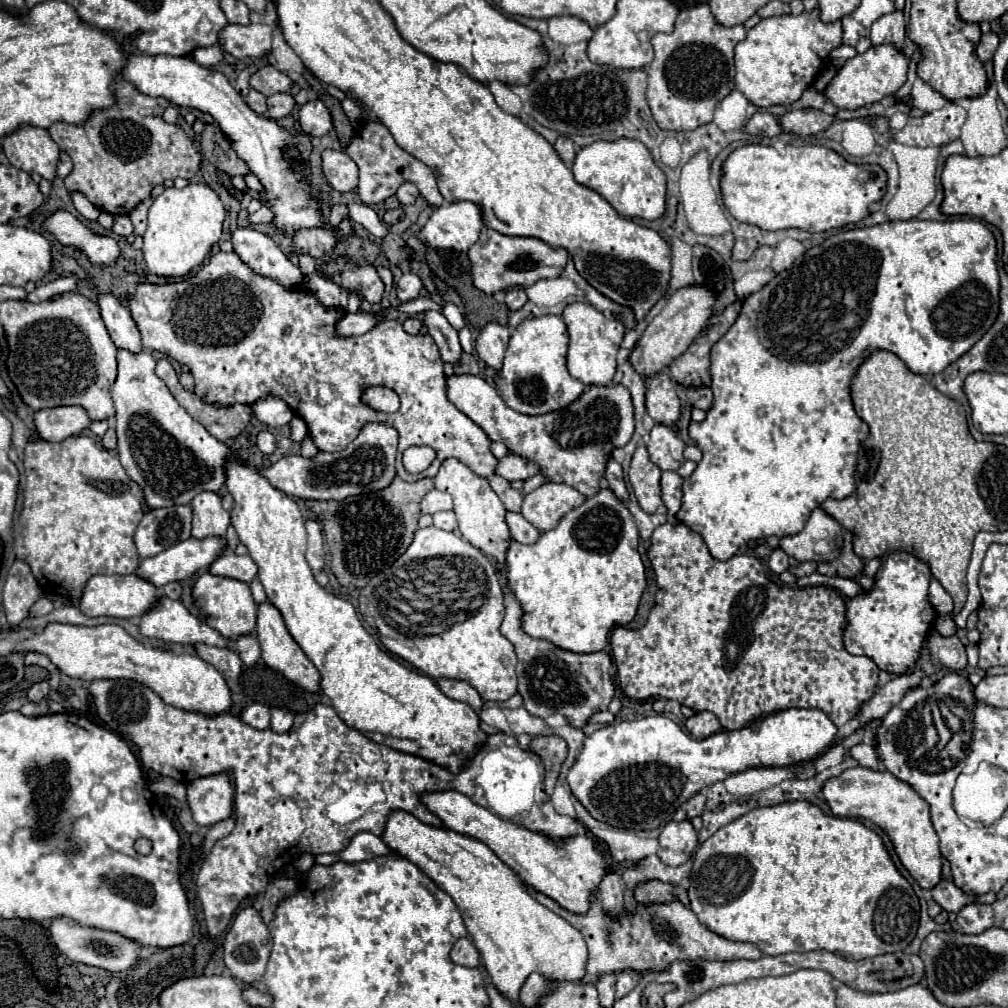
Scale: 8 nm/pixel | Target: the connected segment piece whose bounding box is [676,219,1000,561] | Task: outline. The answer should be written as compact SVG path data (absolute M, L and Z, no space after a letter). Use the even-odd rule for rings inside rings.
M952 219L952 221L886 221L874 227L864 229L850 229L838 235L828 237L818 247L812 247L800 257L790 269L774 275L774 279L764 285L764 291L756 291L742 301L742 311L736 323L722 335L722 339L710 351L710 375L712 383L710 389L714 393L712 407L706 411L706 419L702 423L690 421L688 435L696 441L696 447L702 451L702 459L696 465L694 473L684 479L682 485L682 505L676 513L678 521L696 531L710 555L718 561L728 561L738 553L738 549L754 539L766 539L770 535L788 537L802 531L810 513L820 507L826 499L846 499L856 491L854 471L858 465L858 449L860 443L868 437L868 425L856 415L852 399L850 399L850 383L856 373L854 367L864 363L874 351L890 351L898 355L910 371L932 377L948 363L956 361L964 351L968 351L982 335L992 327L998 315L998 269L996 269L996 241L994 235L976 219Z

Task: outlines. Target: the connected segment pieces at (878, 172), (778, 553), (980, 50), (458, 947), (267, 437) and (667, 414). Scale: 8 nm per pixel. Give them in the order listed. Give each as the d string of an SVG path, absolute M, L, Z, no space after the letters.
M748 143L734 149L722 163L720 191L722 201L730 215L742 223L756 225L766 231L776 229L804 229L810 233L822 233L836 227L846 227L850 223L862 221L870 211L870 203L878 203L886 189L886 173L878 165L852 165L844 161L836 151L822 145L786 145L784 153L774 147Z
M774 549L772 555L770 555L768 565L770 565L770 569L772 569L776 575L780 575L782 571L788 569L788 555L786 555L782 549Z
M988 33L988 35L982 35L982 39L980 39L978 47L976 47L978 59L980 59L982 63L988 63L988 61L992 59L992 55L994 55L994 51L996 51L998 43L1000 43L1000 39L998 39L998 35L996 35L996 33Z
M462 937L454 943L454 947L450 951L450 959L462 967L478 967L480 965L480 953L468 937Z
M260 431L258 437L256 437L256 445L264 455L270 455L276 449L276 439L274 439L274 435L270 431Z
M662 371L650 379L646 407L656 423L670 427L680 419L680 397L676 395L676 385L670 381L668 373Z

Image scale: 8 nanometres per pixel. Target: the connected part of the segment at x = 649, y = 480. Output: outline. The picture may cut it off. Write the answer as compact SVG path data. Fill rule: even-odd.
M644 445L636 449L632 455L632 465L628 471L630 485L638 499L638 505L646 513L654 513L662 505L660 497L660 475L662 471L648 459L648 451Z

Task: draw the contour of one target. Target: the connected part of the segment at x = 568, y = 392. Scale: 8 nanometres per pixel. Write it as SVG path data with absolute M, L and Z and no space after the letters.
M544 315L526 319L522 325L518 325L508 343L504 367L494 379L506 405L524 415L540 415L574 403L584 393L584 385L568 373L566 351L568 331L560 317Z

